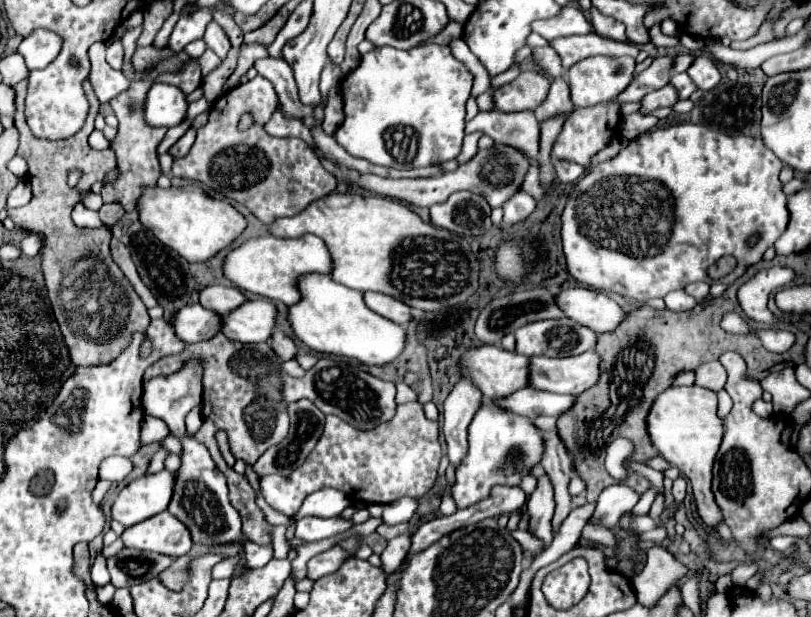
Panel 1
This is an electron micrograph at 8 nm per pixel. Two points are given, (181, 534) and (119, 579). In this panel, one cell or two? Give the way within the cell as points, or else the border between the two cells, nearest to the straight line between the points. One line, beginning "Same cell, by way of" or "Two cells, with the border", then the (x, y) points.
Two cells, with the border (125, 546), (144, 551), (151, 551), (154, 553), (161, 553), (164, 555), (169, 555), (173, 558)

